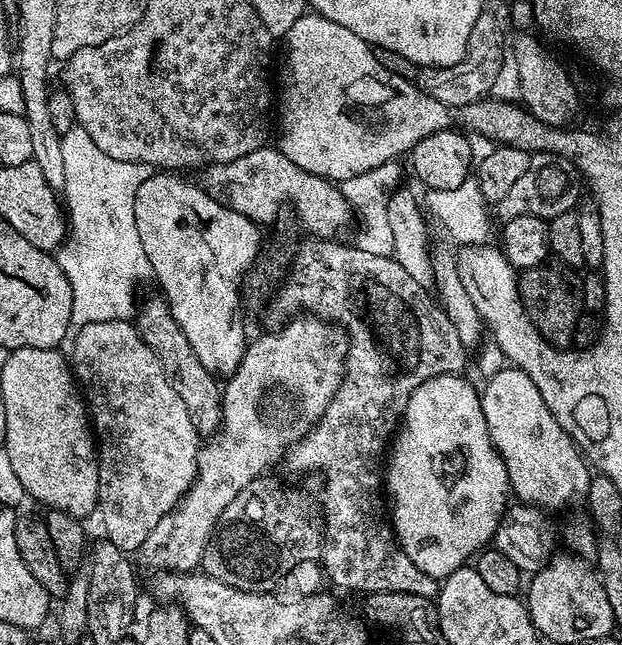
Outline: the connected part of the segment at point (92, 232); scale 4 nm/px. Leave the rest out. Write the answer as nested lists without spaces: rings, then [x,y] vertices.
[[[79,126],[63,133],[60,141],[62,163],[66,169],[62,194],[66,199],[74,236],[76,232],[76,244],[65,243],[55,257],[70,282],[71,325],[79,330],[94,322],[132,320],[138,311],[136,287],[152,276],[152,267],[146,258],[146,246],[142,246],[142,238],[138,238],[138,226],[134,222],[134,198],[138,194],[138,186],[142,186],[150,174],[149,165],[110,158],[110,154],[98,148],[87,130]]]

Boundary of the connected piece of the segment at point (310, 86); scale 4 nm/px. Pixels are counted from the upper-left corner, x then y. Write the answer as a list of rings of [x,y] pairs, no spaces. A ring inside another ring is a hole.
[[[305,14],[290,26],[286,43],[284,93],[278,96],[278,147],[290,162],[302,166],[302,170],[341,182],[396,160],[403,152],[404,155],[411,153],[422,138],[453,127],[453,109],[438,102],[438,98],[430,98],[419,83],[412,81],[411,84],[406,77],[391,72],[376,57],[379,55],[372,45],[358,38],[354,30],[346,30],[346,26],[338,26],[338,22],[319,14]]]

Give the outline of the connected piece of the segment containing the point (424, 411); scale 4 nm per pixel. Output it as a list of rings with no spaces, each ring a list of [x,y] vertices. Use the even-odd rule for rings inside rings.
[[[460,374],[435,376],[422,382],[422,386],[418,386],[418,390],[414,390],[414,394],[410,394],[408,405],[404,408],[402,423],[395,433],[394,443],[390,448],[392,457],[389,460],[387,457],[386,460],[386,492],[390,497],[390,523],[394,529],[394,535],[400,548],[406,554],[406,558],[410,558],[410,562],[414,562],[414,566],[418,566],[420,570],[430,574],[438,582],[443,581],[444,577],[454,574],[454,570],[465,567],[481,549],[493,543],[500,520],[504,517],[504,509],[510,500],[508,471],[500,456],[500,451],[492,444],[490,430],[486,426],[486,418],[482,414],[480,392],[477,385],[475,388],[470,381],[463,380],[464,378]]]

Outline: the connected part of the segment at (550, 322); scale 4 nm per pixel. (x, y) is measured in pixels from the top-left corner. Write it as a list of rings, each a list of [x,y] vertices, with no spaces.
[[[545,262],[533,268],[523,269],[518,276],[520,282],[520,302],[523,304],[530,322],[547,338],[549,344],[564,350],[573,343],[572,335],[580,324],[584,312],[582,286],[584,281],[577,269],[559,262]]]

